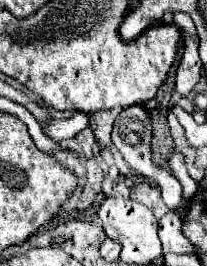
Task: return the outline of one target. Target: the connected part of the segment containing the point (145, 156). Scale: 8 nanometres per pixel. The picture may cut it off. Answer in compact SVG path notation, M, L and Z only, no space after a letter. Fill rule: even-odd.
M129 106L129 108L125 108L125 110L119 114L119 118L115 120L115 126L113 126L113 144L119 148L119 152L121 152L121 154L125 156L125 160L127 160L127 164L129 164L137 174L141 174L141 176L145 176L145 178L149 178L149 180L153 180L153 182L159 184L163 202L165 202L171 210L175 210L175 208L183 202L181 184L171 176L169 168L163 168L163 166L153 164L153 160L151 160L151 128L153 128L153 126L151 126L151 118L149 118L147 110L141 108L141 106Z

